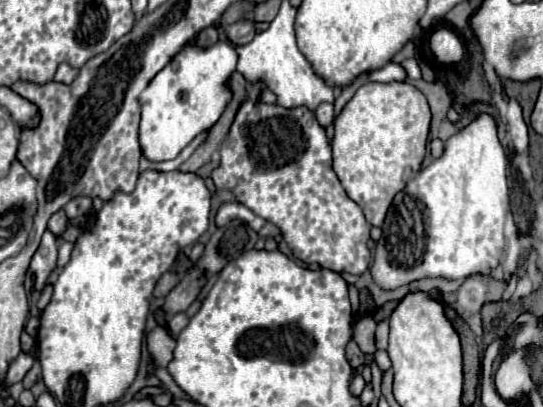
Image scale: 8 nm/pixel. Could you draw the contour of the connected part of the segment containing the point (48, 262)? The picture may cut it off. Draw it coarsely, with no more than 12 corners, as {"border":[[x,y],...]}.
{"border":[[46,230],[30,270],[44,286],[56,270],[58,240]]}

